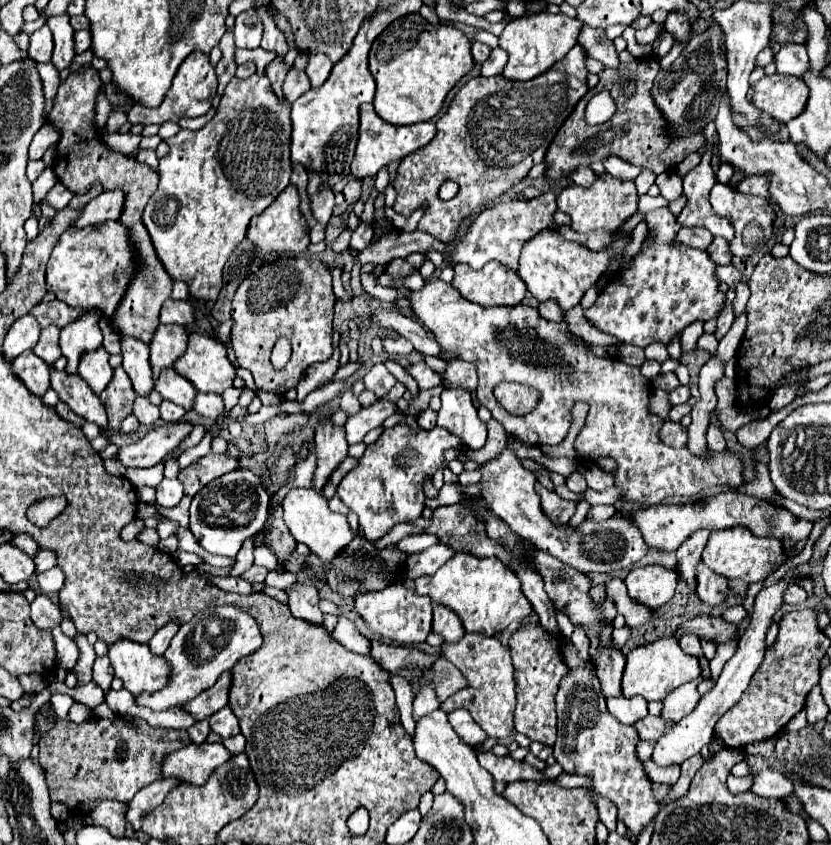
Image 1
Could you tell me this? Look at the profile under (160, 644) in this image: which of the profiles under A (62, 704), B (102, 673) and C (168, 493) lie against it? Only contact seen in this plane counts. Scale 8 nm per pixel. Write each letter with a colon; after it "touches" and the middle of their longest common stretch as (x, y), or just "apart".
A: apart
B: apart
C: apart

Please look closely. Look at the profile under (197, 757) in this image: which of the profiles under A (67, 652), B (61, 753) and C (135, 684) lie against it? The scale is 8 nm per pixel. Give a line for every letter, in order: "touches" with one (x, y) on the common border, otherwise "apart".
A: apart
B: touches (167, 754)
C: apart

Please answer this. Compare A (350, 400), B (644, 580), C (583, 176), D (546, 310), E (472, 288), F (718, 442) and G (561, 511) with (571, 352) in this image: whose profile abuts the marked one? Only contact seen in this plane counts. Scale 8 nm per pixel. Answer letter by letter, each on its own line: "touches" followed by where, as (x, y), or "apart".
A: apart
B: apart
C: apart
D: touches (547, 319)
E: touches (479, 303)
F: touches (716, 451)
G: apart

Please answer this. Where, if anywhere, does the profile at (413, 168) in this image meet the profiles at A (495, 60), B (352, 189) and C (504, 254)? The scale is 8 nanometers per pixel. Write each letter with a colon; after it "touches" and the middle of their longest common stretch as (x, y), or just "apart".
A: touches (491, 76)
B: apart
C: touches (482, 208)

